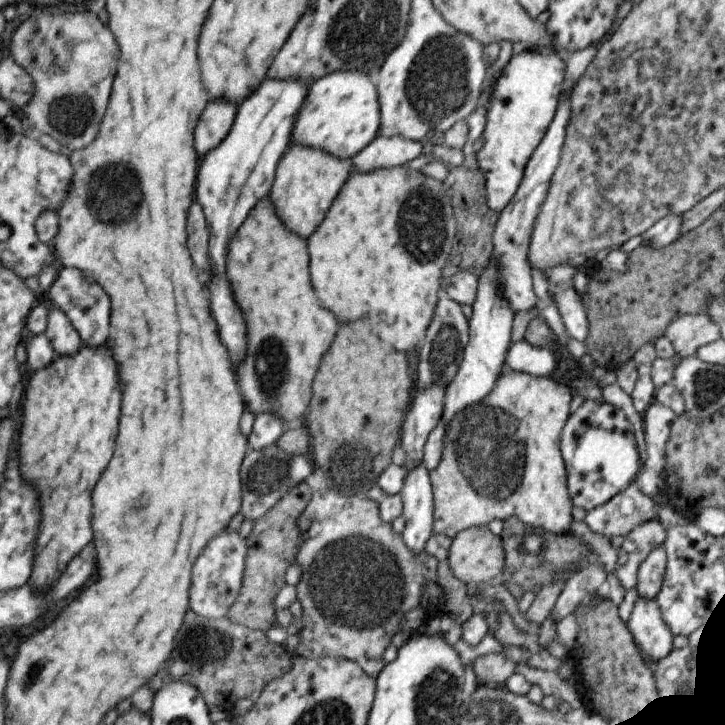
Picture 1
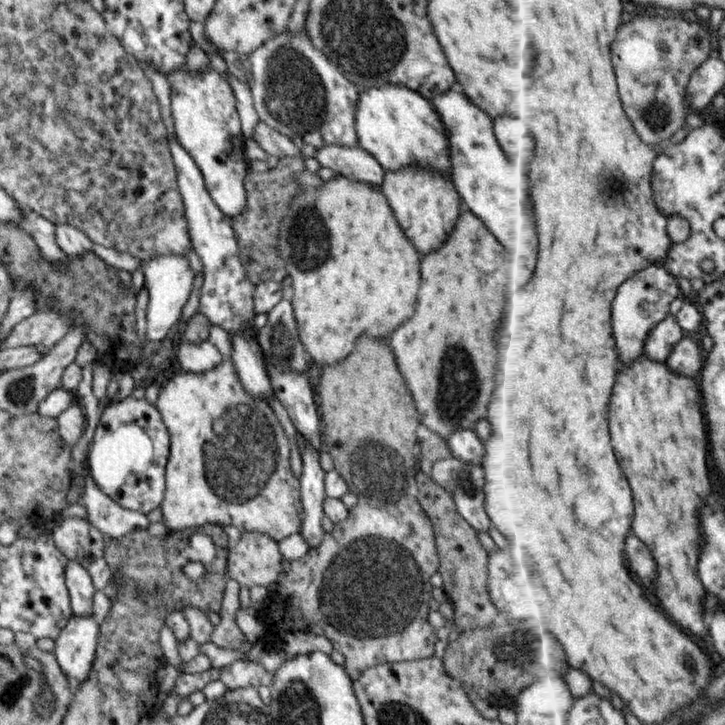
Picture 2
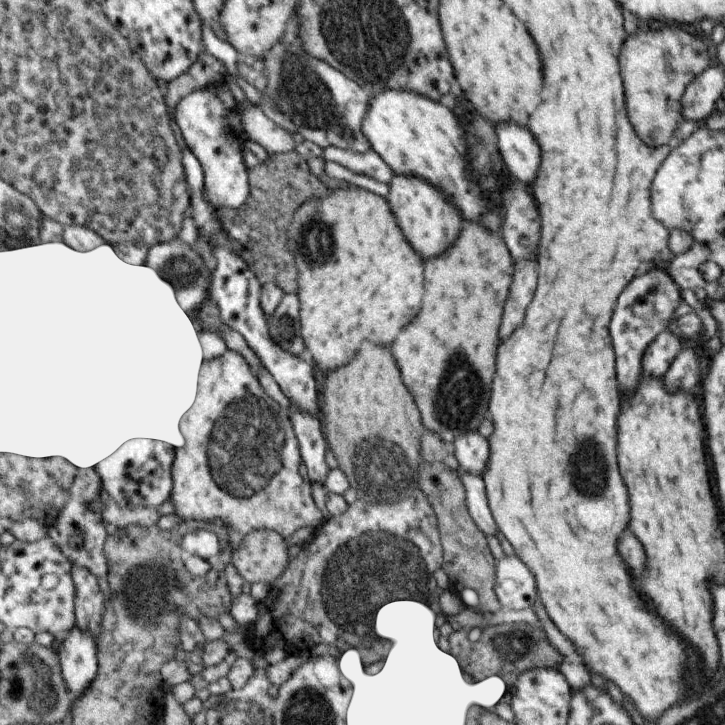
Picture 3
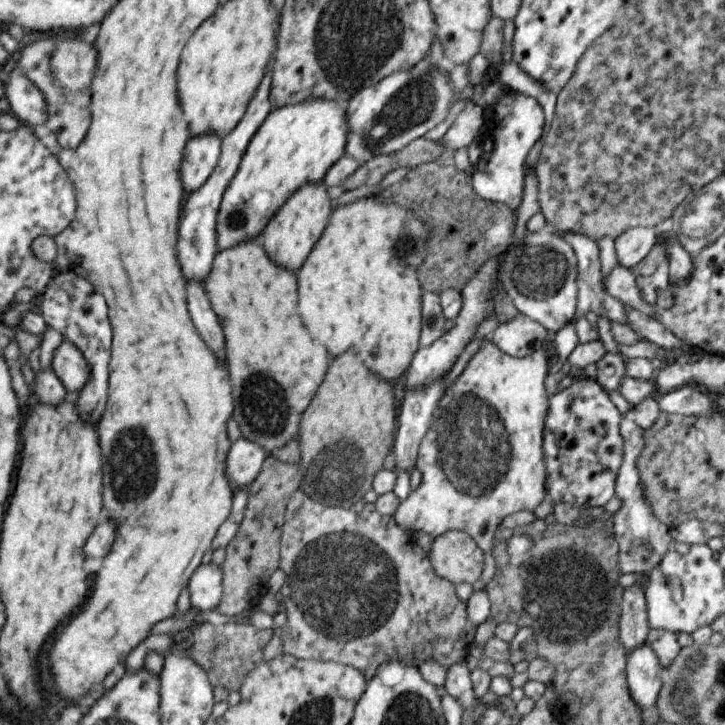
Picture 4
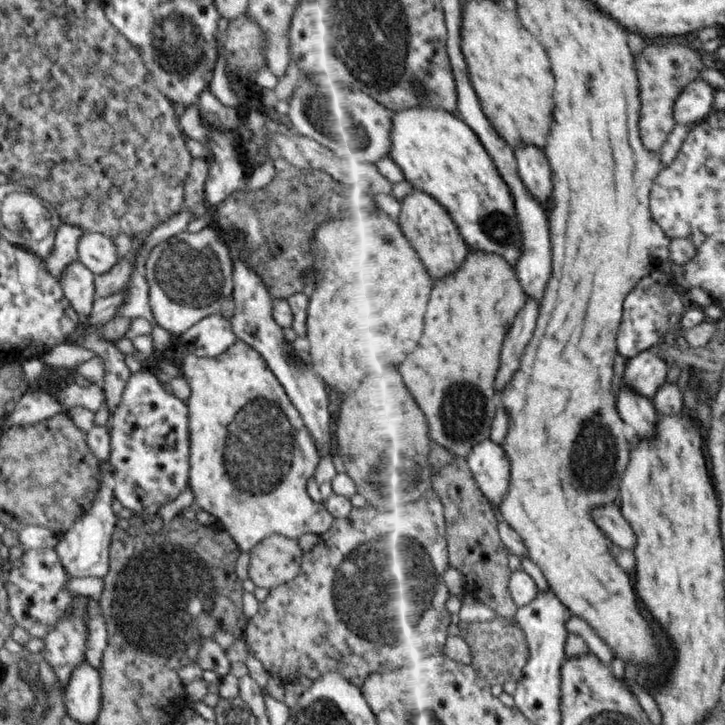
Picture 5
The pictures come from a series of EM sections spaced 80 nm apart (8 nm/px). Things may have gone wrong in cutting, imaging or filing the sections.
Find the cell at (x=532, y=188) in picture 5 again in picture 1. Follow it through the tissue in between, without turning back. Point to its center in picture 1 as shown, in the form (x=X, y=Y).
(x=216, y=120)

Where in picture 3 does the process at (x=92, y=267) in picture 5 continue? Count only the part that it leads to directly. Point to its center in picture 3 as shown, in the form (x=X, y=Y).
(x=82, y=241)

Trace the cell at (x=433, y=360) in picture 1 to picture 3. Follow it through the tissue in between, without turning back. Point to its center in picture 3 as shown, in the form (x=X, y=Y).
(x=285, y=326)

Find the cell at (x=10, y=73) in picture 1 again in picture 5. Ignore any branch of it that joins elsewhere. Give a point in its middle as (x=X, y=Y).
(x=696, y=103)

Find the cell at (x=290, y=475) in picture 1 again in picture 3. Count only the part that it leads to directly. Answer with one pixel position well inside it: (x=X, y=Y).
(x=477, y=501)

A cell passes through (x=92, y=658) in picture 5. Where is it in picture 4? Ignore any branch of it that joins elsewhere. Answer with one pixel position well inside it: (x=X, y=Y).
(x=633, y=630)

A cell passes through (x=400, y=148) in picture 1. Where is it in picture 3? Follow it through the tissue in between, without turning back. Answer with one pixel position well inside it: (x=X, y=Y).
(x=371, y=164)

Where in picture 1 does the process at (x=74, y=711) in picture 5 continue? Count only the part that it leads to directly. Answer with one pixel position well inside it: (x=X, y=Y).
(x=654, y=641)

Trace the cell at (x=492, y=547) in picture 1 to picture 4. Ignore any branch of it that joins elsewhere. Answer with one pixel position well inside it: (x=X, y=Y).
(x=455, y=558)

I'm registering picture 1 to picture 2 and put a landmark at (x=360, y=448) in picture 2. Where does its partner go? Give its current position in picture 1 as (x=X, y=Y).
(x=364, y=443)

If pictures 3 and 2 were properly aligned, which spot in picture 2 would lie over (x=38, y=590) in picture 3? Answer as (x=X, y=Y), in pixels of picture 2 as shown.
(x=38, y=595)

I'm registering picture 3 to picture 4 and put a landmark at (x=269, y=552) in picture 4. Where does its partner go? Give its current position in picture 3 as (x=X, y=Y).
(x=455, y=552)

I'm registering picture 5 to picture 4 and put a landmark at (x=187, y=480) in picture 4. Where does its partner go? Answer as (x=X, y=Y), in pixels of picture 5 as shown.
(x=537, y=477)

